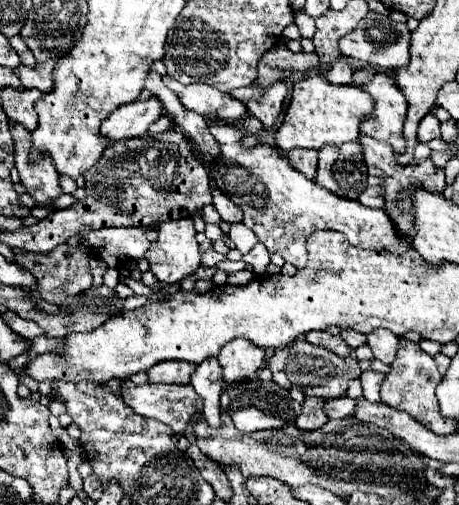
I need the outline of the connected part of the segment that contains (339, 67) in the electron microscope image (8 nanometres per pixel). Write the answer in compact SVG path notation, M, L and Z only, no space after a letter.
M348 57L338 59L338 61L332 65L332 69L324 75L330 83L336 83L336 85L346 83L346 59L348 59Z

